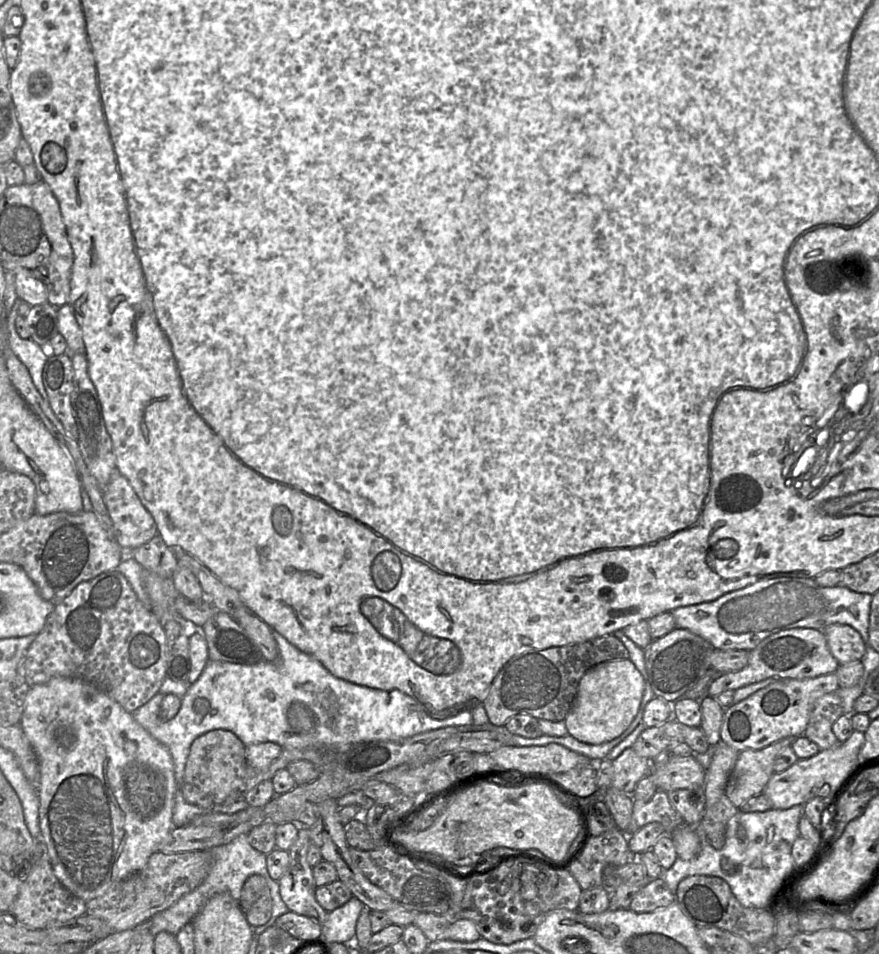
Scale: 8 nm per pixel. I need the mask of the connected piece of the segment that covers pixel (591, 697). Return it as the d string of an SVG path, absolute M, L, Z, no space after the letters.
M630 659L611 660L593 666L580 679L573 705L565 717L569 735L592 745L615 739L637 715L643 694L643 677Z

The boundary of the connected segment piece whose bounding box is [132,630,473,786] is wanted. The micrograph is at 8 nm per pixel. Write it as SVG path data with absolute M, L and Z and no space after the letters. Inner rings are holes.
M272 630L272 636L279 650L275 661L262 660L253 665L243 665L209 660L200 677L189 686L182 698L179 712L171 720L163 721L159 717L160 705L165 696L161 693L157 693L132 712L137 723L169 750L178 786L183 782L192 742L214 729L232 731L246 746L274 742L283 749L306 749L332 744L394 741L448 726L471 726L473 723L471 710L462 710L447 719L437 720L432 718L416 699L399 690L384 691L337 678L317 659L299 650L277 631Z

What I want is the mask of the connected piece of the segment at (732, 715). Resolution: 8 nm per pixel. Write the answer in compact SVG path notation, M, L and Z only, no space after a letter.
M836 673L815 678L779 679L725 708L720 730L721 741L741 752L759 750L787 737L799 737L807 728L814 702L827 693L836 692L838 688Z

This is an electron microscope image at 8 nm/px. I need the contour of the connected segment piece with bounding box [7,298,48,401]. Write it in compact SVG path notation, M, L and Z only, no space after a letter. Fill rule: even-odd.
M17 298L7 318L8 345L11 351L27 368L36 390L44 400L48 401L42 382L42 369L48 357L43 353L41 346L30 338L20 338L15 330L15 318L18 316L17 307L20 302L21 299Z

